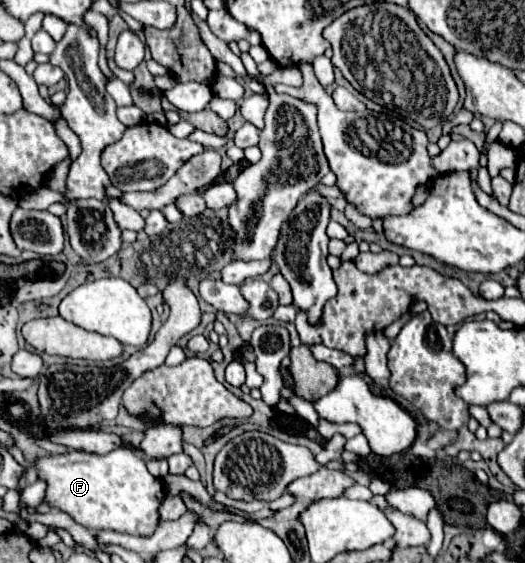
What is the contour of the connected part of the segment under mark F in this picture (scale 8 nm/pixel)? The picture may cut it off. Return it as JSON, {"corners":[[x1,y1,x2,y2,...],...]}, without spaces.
{"corners":[[118,447,106,455,86,453,86,451,68,451,64,455,42,457,42,459,38,459,36,467,38,467,38,477,48,483,46,503,62,509,64,513,68,513,76,523,84,525,86,529,90,529,90,531,112,529,118,533,140,535,140,537,150,537,154,533,158,519,160,519,158,509,164,499,164,483,158,477,148,473,146,463,136,449]]}

